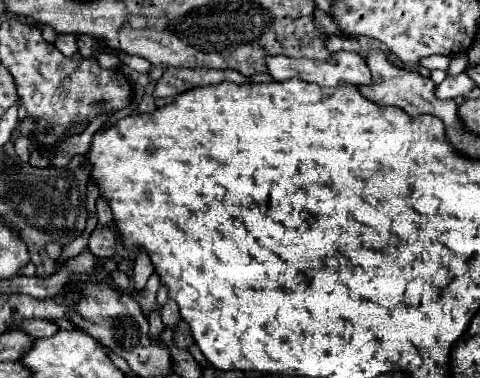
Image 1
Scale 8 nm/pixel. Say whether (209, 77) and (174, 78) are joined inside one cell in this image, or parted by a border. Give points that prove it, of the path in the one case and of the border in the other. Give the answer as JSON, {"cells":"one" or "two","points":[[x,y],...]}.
{"cells":"one","points":[[175,77]]}

